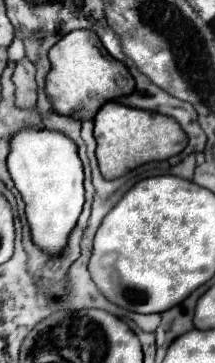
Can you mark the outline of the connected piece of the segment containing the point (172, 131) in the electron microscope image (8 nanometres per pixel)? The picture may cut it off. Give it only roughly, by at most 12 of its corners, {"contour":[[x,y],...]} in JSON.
{"contour":[[107,102],[97,162],[115,180],[187,146],[169,116]]}

